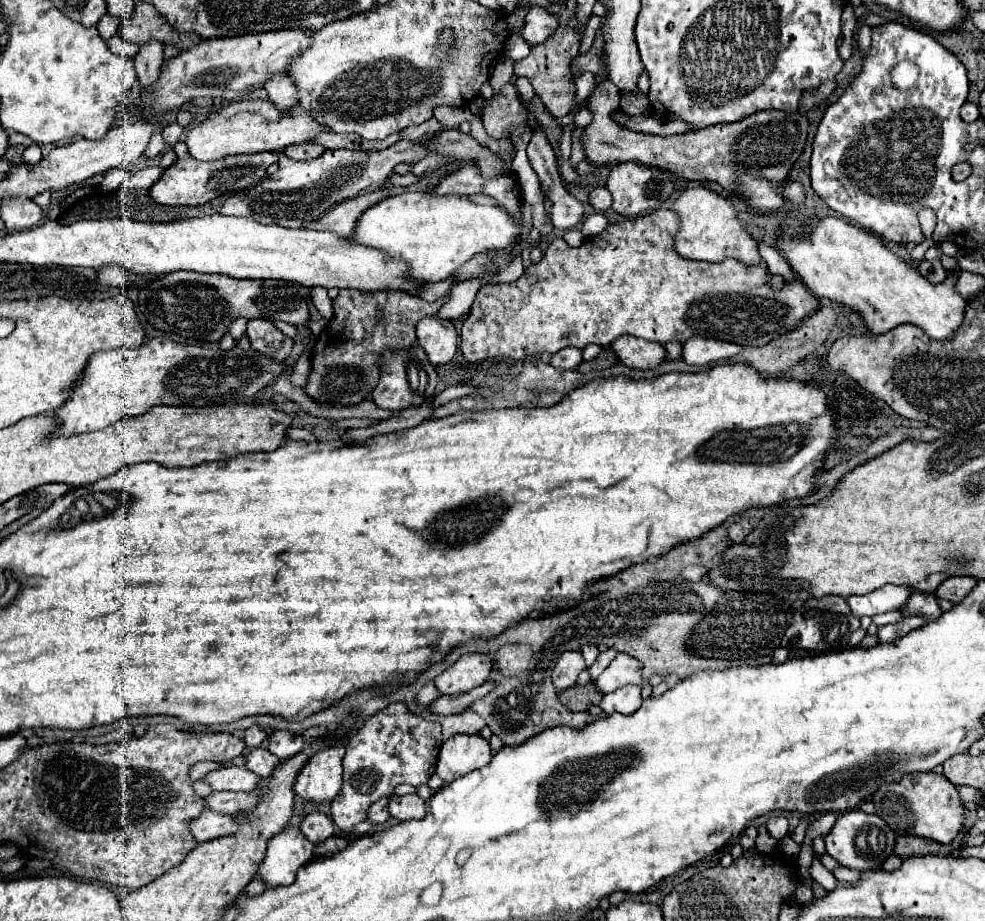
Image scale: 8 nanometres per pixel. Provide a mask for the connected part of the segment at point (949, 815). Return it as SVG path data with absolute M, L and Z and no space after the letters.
M918 772L914 776L904 776L904 780L896 784L884 784L876 790L872 802L876 804L876 814L896 834L922 836L940 844L950 844L964 828L964 802L956 786L938 772Z

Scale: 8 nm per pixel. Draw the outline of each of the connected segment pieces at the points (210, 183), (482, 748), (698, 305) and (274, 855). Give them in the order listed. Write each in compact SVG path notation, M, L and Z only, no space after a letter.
M176 142L174 152L176 152L176 162L170 168L166 168L160 180L148 190L148 194L158 204L166 206L200 206L222 194L234 194L250 186L256 186L260 180L264 180L266 168L278 160L274 152L258 152L258 154L226 156L214 162L200 162L188 154L184 142Z
M456 734L442 744L442 750L438 754L436 772L440 778L450 784L456 778L484 768L492 760L492 748L488 740L484 740L478 734Z
M656 210L636 220L608 224L604 234L586 238L578 248L570 248L562 238L552 240L542 260L532 264L516 282L486 284L478 290L476 302L460 328L464 358L468 362L488 358L524 360L524 356L554 354L566 346L608 346L622 334L640 336L658 344L672 340L684 342L688 336L716 336L718 340L740 346L764 346L776 336L796 330L818 310L818 298L800 280L784 282L782 290L770 288L764 260L762 264L746 266L734 258L722 262L682 258L674 250L678 226L680 222L674 210Z
M286 826L268 844L266 858L258 868L258 876L266 888L288 886L296 880L298 868L312 860L314 844L300 832L298 826Z

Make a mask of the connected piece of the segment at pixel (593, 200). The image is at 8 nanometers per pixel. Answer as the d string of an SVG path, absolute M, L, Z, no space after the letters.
M598 186L590 192L590 204L596 210L608 210L612 206L612 194L608 192L606 186Z

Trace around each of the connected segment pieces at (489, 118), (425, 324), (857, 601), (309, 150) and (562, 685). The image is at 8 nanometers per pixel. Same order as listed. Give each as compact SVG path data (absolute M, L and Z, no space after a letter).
M508 84L500 94L496 94L490 106L482 114L486 132L492 138L506 138L510 130L518 128L528 120L528 110L518 96L516 86Z
M424 316L416 322L416 336L432 364L446 364L454 358L458 348L458 332L452 320Z
M886 584L874 592L868 592L862 596L850 596L846 602L848 602L854 616L858 616L858 618L870 616L872 618L876 614L902 608L904 600L908 600L910 594L912 594L912 590L908 586Z
M304 142L304 144L290 144L288 148L284 148L284 156L294 158L294 160L308 160L308 158L316 158L320 156L320 152L324 152L326 148L322 148L320 144L314 142Z
M564 652L552 670L552 682L556 690L566 690L574 686L578 680L578 674L584 668L586 668L586 662L580 652Z

